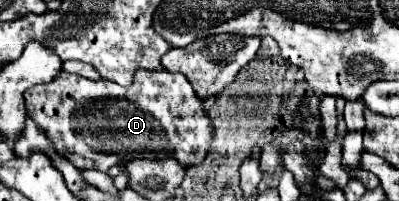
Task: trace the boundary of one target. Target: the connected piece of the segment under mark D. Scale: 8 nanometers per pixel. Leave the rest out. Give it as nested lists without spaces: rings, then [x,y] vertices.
[[[138,70],[130,88],[122,88],[102,78],[94,82],[78,74],[60,72],[54,82],[34,86],[24,96],[30,106],[28,116],[46,132],[54,152],[68,158],[76,168],[96,168],[106,172],[114,164],[122,164],[132,158],[154,160],[164,156],[178,158],[182,166],[196,166],[210,152],[210,142],[214,138],[214,126],[204,110],[204,100],[194,94],[194,88],[184,74],[172,74],[168,70]]]

